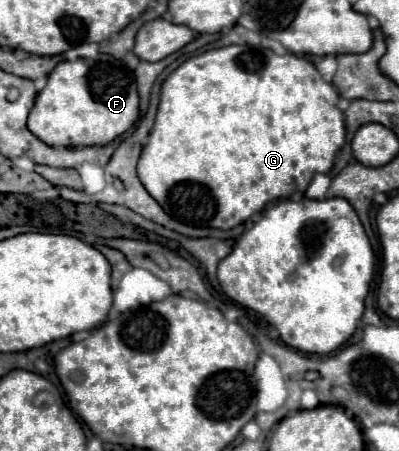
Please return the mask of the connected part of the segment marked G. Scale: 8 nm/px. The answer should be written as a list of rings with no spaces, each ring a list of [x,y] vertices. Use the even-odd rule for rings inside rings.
[[[252,46],[208,50],[180,64],[162,84],[156,122],[138,160],[138,178],[150,196],[162,204],[164,212],[178,222],[230,230],[260,212],[270,200],[304,192],[314,174],[330,172],[346,134],[344,116],[336,102],[336,88],[322,80],[306,58],[296,54],[280,56],[268,48],[260,50]],[[190,96],[206,96],[206,100],[214,100],[214,96],[238,96],[238,100],[222,100],[210,112],[198,108],[198,116],[190,116]]]

